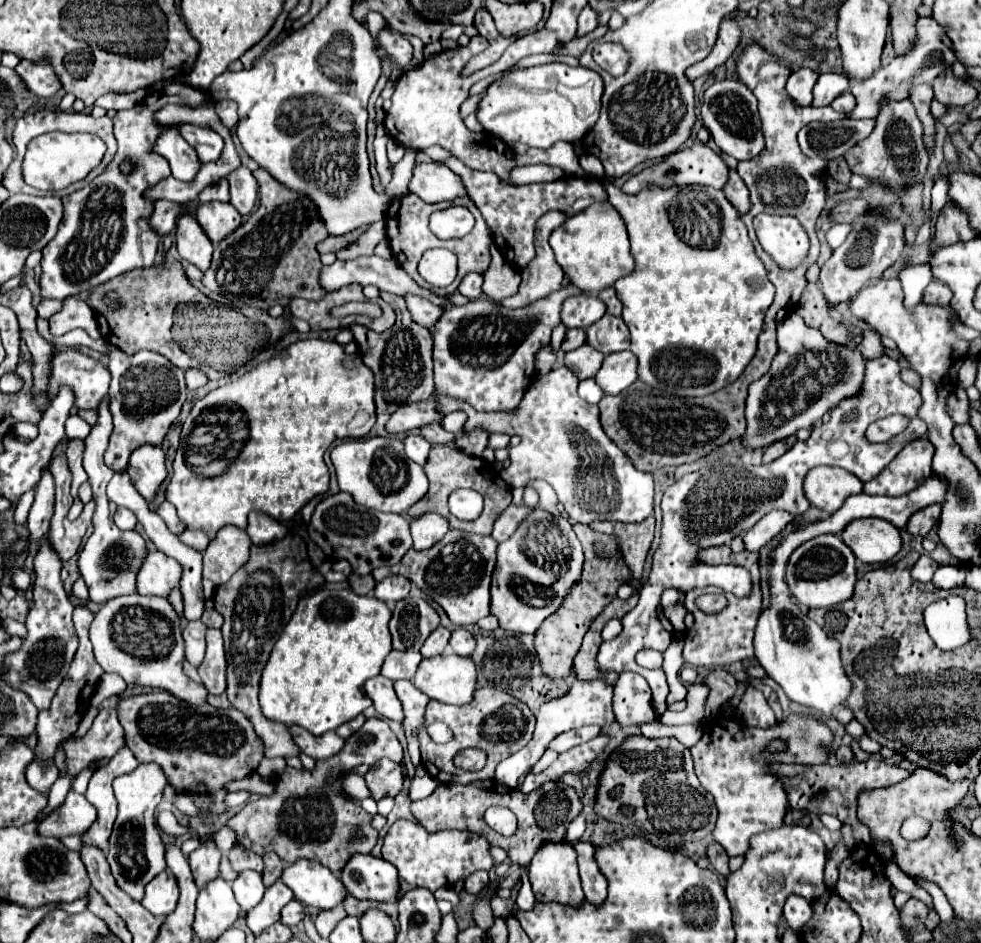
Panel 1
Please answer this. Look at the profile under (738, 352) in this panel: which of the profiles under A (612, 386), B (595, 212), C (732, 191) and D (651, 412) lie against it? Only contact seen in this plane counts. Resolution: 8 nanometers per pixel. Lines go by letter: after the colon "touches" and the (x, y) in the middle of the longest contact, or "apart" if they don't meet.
A: touches (636, 362)
B: touches (628, 239)
C: touches (731, 203)
D: touches (712, 392)

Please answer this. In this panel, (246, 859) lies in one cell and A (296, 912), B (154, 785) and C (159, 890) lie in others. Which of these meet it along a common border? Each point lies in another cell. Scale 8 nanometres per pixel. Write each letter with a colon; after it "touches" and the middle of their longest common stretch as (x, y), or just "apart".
A: apart
B: apart
C: apart

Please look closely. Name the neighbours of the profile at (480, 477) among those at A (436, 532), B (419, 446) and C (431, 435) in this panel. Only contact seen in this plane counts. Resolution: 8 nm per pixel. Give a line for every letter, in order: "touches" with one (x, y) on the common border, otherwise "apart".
A: touches (433, 512)
B: touches (428, 455)
C: touches (443, 443)

